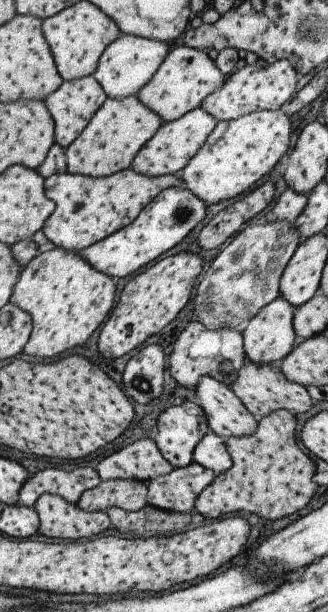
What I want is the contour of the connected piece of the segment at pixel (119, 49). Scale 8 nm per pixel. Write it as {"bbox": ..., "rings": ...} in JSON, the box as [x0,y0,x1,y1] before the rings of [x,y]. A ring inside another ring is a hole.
{"bbox":[93,34,168,99],"rings":[[[120,34],[102,53],[93,77],[105,90],[108,97],[123,99],[130,95],[137,95],[138,91],[146,86],[146,83],[150,82],[150,79],[156,74],[168,53],[168,43]]]}

